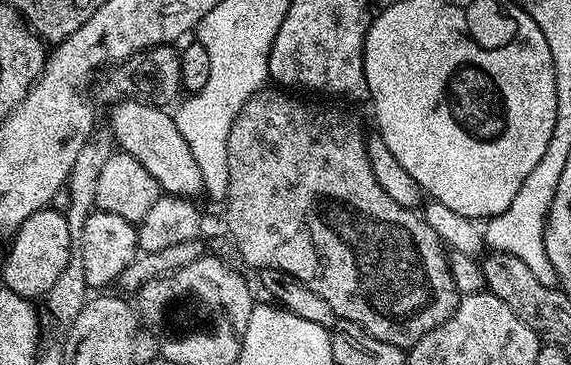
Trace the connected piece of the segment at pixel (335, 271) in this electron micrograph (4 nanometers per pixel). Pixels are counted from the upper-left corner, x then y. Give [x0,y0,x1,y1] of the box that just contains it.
[224,89,460,349]

